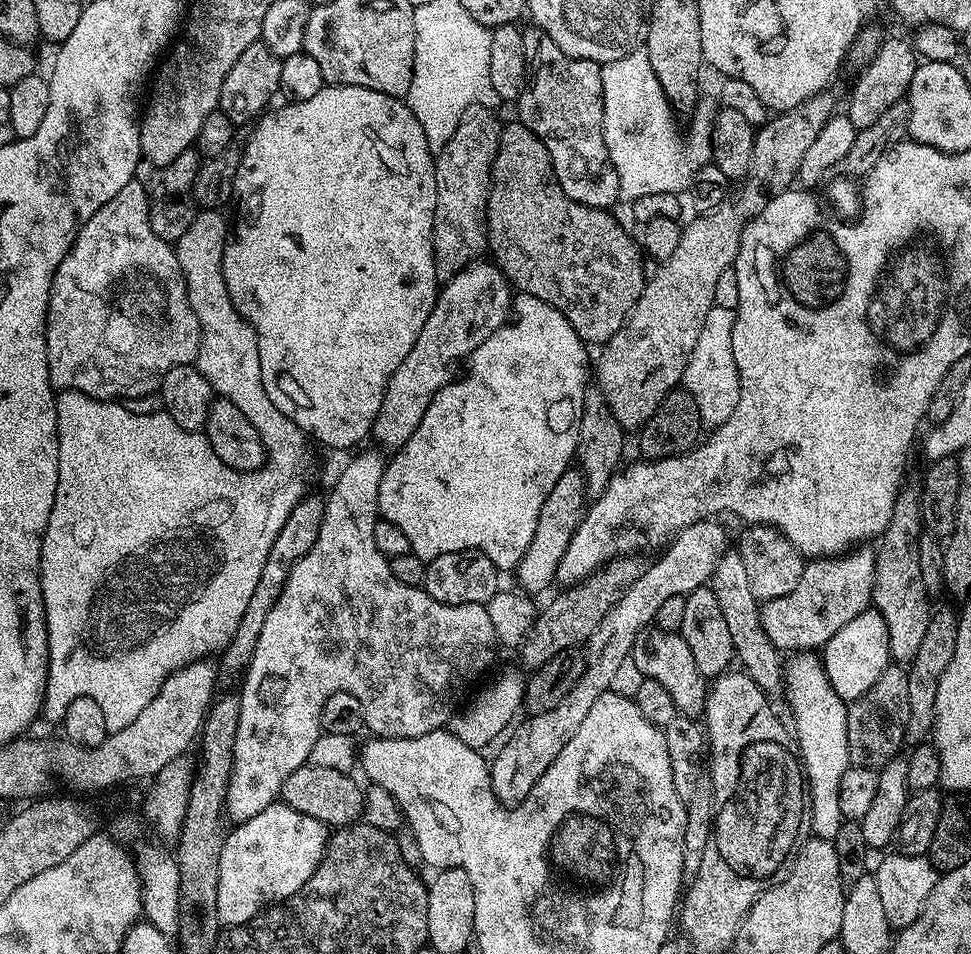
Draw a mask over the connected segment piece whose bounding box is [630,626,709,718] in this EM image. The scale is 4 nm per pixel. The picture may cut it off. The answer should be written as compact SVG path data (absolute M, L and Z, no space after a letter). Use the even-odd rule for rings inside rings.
M655 626L649 627L641 632L634 642L630 659L637 664L638 670L642 670L646 680L662 682L663 688L670 693L670 698L674 698L674 706L679 715L703 717L704 703L708 701L709 685L690 655L690 646L686 646L679 632L667 632Z

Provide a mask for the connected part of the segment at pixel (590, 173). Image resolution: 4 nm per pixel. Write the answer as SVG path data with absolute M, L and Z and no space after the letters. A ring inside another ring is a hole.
M525 27L522 43L526 50L528 63L528 85L524 87L518 101L520 107L519 123L524 124L546 146L554 174L566 194L574 202L591 208L611 209L612 203L620 200L618 170L610 162L604 137L604 99L602 98L602 67L595 60L583 60L566 54L541 28Z

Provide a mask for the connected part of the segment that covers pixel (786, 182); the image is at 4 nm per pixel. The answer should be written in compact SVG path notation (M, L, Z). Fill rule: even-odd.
M825 90L814 94L810 98L806 98L806 102L802 102L798 106L794 106L790 110L773 115L768 123L763 125L756 132L756 141L754 142L754 154L750 158L750 170L745 174L743 180L739 181L729 191L726 198L722 198L722 202L718 202L718 206L709 212L701 212L693 215L693 220L689 224L685 223L680 229L680 237L678 238L678 246L674 249L674 254L670 254L670 258L666 258L659 265L660 268L656 273L647 277L642 294L638 298L638 302L632 308L632 313L628 315L628 320L625 324L616 331L611 338L606 341L599 349L600 361L595 361L594 364L594 380L598 385L600 392L606 398L606 402L610 406L610 410L614 414L614 418L620 423L621 428L625 430L639 430L643 428L644 423L651 418L654 410L658 410L658 406L662 402L662 398L666 398L666 394L672 391L683 381L684 371L688 365L690 354L694 350L694 346L698 346L698 334L702 334L702 326L706 322L706 314L710 314L710 310L714 306L714 286L718 286L718 278L727 268L733 267L736 262L736 255L740 249L740 239L742 238L742 230L746 230L746 226L753 220L770 201L783 192L789 191L797 183L796 175L798 174L798 166L802 166L802 158L806 155L806 150L814 142L814 138L818 138L818 133L821 132L822 126L826 126L826 122L837 111L836 96L832 90Z

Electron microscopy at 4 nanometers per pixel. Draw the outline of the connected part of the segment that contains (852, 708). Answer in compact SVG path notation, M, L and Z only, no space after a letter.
M889 666L882 670L878 677L878 682L866 690L859 698L848 704L848 721L846 730L848 731L848 759L855 767L870 768L879 770L897 755L900 747L905 747L906 722L910 722L910 682L907 671L900 666Z

